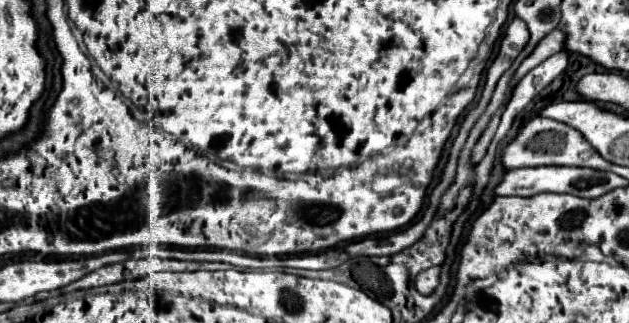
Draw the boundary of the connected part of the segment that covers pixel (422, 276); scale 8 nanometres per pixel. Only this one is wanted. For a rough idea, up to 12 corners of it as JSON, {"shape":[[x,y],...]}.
{"shape":[[439,267],[421,271],[413,287],[421,295],[433,293],[439,283]]}

